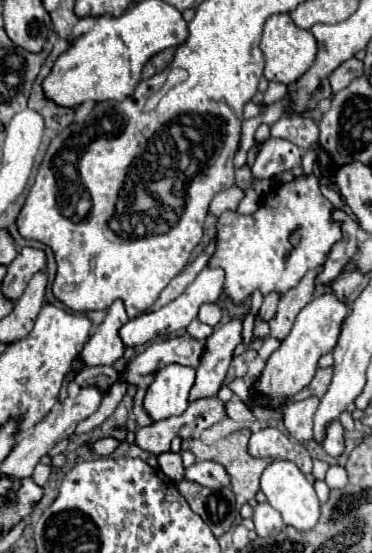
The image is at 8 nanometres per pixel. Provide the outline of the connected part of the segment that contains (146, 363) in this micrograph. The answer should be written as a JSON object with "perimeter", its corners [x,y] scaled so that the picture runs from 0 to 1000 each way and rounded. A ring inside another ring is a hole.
{"perimeter":[[[473,608],[457,615],[435,615],[435,618],[414,618],[403,622],[392,633],[382,633],[376,640],[366,640],[344,662],[339,662],[339,687],[349,694],[366,694],[376,702],[392,702],[414,691],[419,673],[435,669],[452,658],[500,658],[500,662],[538,662],[538,647],[548,640],[548,618],[522,615],[522,611],[500,611],[500,608]],[[505,615],[516,640],[511,644],[484,644],[473,640],[473,629]]]}

